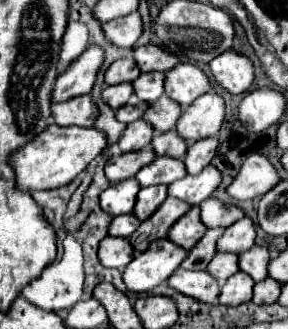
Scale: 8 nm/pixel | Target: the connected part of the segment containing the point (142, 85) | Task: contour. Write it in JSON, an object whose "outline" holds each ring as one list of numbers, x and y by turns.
{"outline":[[142,73,136,81,132,81,132,85,138,99,154,103,164,93,164,73]]}

